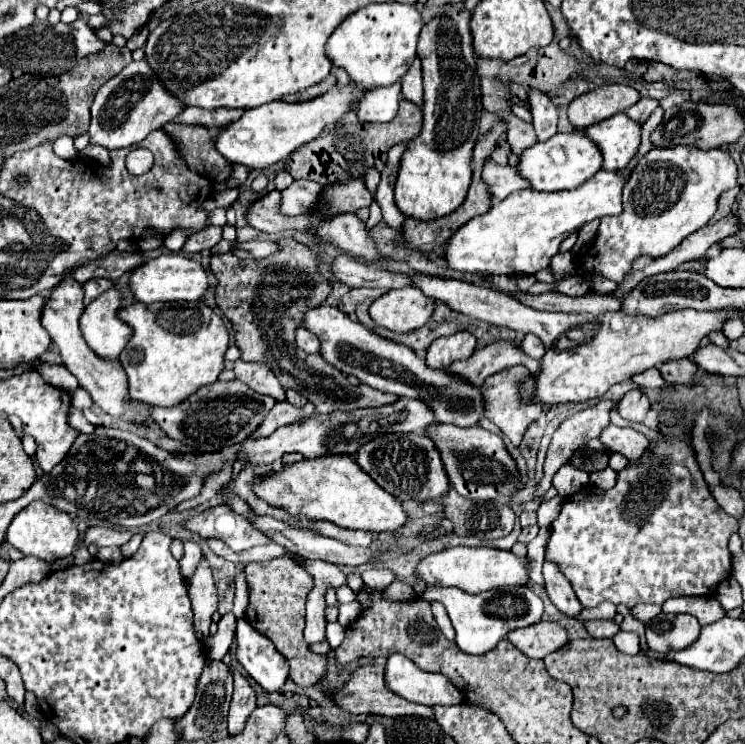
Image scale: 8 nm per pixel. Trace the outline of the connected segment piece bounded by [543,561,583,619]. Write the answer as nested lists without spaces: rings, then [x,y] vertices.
[[[545,561],[543,579],[545,579],[545,591],[547,591],[549,599],[551,599],[551,603],[563,615],[577,619],[581,615],[581,611],[583,611],[583,605],[577,601],[569,581],[565,581],[565,577],[561,577],[561,571],[557,569],[557,565],[551,565],[549,561]]]

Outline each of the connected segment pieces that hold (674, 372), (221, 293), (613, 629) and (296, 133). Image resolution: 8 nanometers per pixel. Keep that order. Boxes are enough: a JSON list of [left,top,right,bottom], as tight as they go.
[[659,357,695,385],[209,237,397,413],[583,619,619,639],[213,83,363,171]]

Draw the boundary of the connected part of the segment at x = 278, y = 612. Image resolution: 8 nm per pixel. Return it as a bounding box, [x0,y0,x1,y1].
[245,557,327,687]

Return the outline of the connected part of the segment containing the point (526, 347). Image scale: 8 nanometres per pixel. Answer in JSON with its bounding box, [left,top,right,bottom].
[521,333,545,359]

